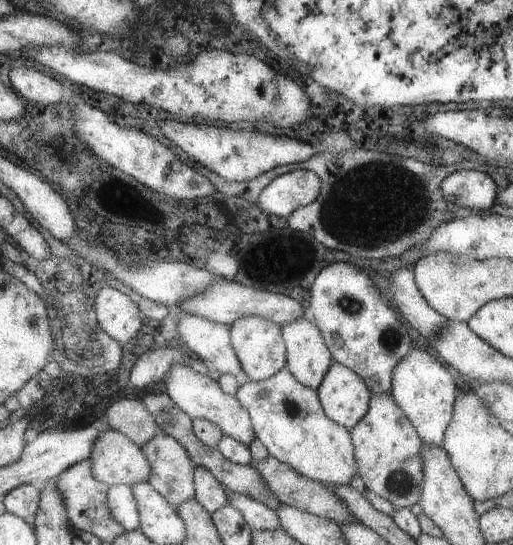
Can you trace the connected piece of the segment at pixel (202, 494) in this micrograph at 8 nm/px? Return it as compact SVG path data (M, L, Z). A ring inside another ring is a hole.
M197 466L195 473L196 501L199 501L211 514L220 511L230 503L225 487L206 467Z

